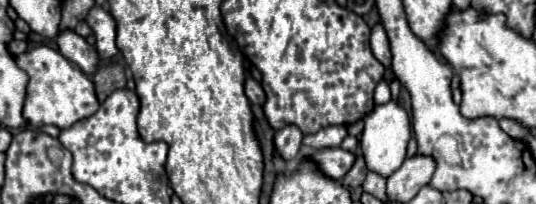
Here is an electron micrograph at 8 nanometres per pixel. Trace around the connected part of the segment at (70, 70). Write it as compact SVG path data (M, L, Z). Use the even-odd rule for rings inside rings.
M38 46L16 56L16 62L30 78L26 86L26 100L24 100L22 116L32 128L54 124L60 130L64 130L80 120L90 118L98 110L98 100L94 94L92 78L88 78L76 64L66 60L58 50L52 50L48 46Z

